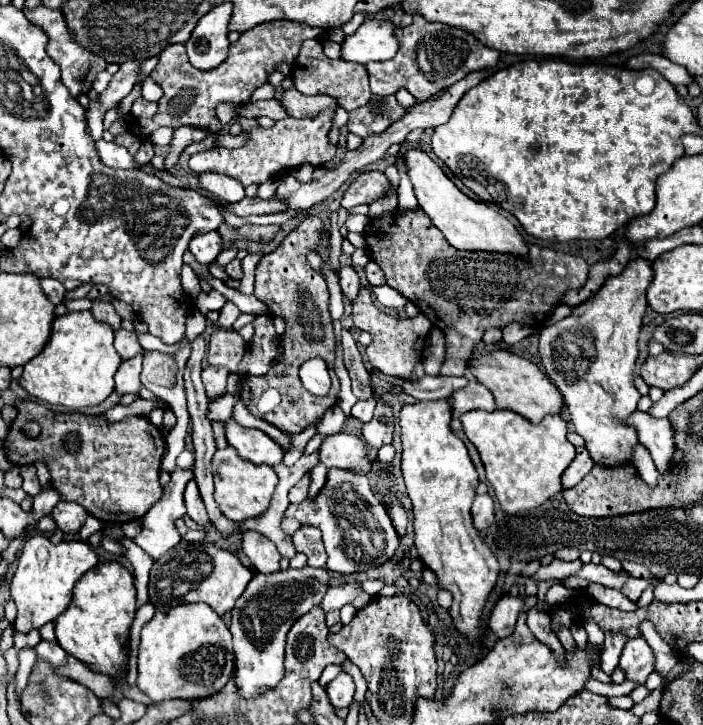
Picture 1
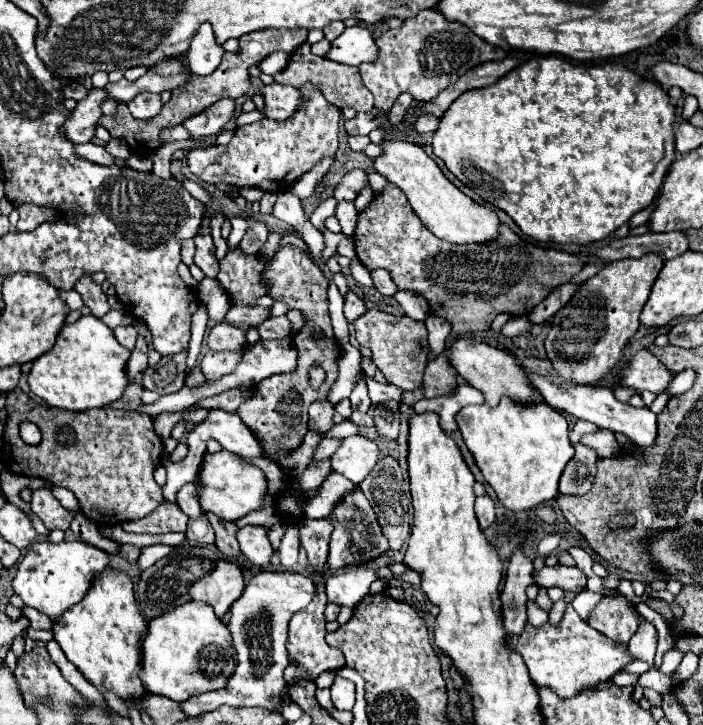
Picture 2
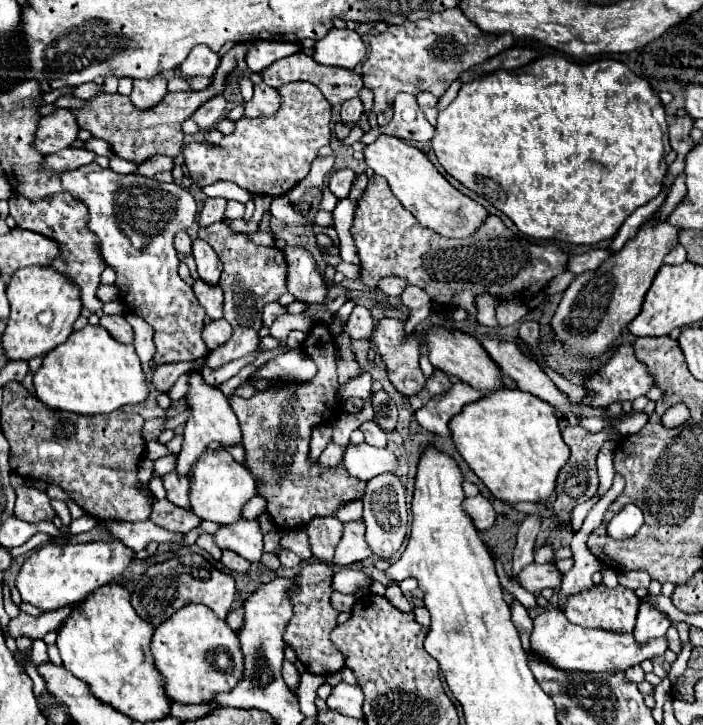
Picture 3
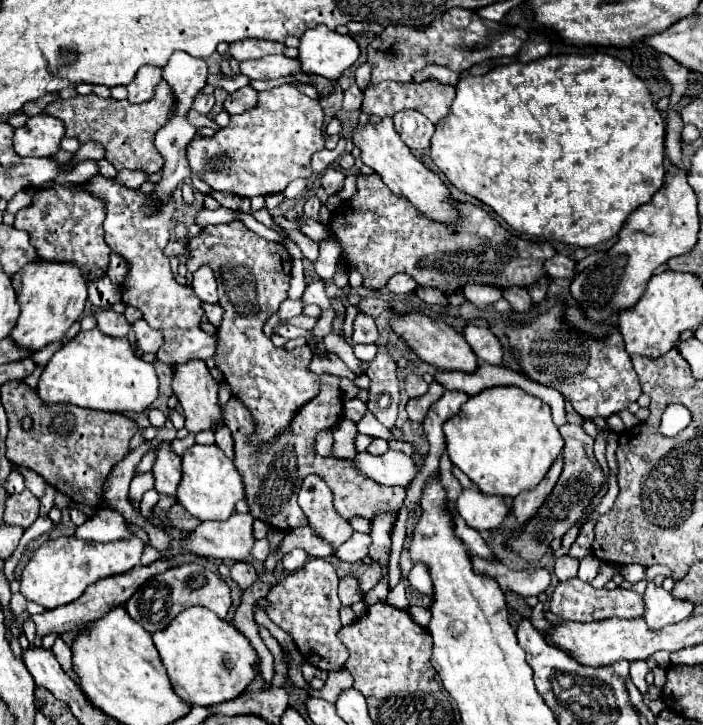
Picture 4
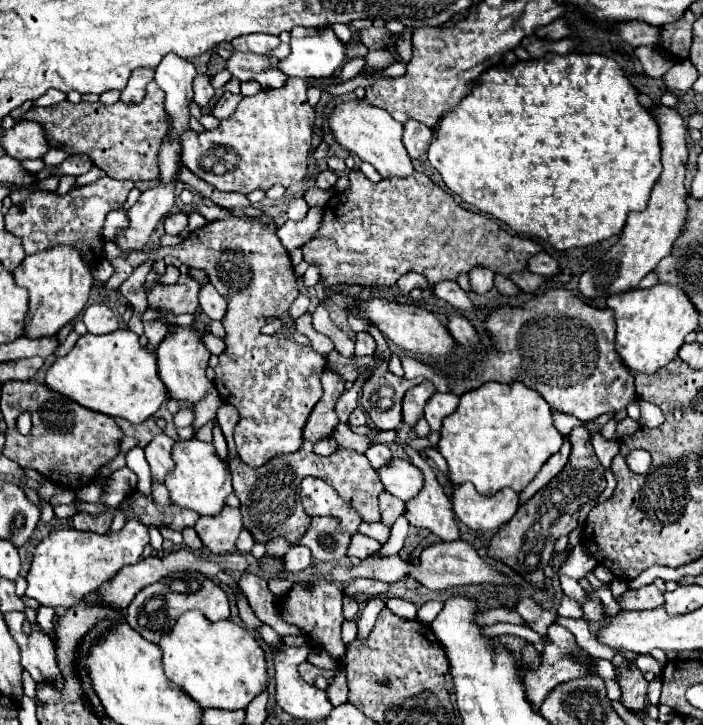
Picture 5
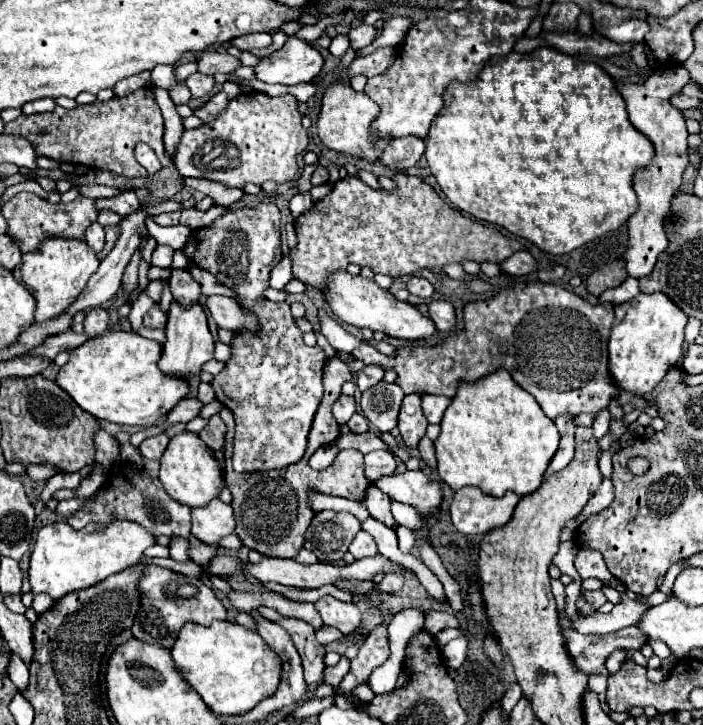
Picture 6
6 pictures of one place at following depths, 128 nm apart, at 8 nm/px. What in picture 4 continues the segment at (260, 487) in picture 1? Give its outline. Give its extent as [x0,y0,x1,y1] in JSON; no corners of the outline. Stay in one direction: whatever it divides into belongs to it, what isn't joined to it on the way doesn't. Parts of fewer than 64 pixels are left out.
[176,444,244,520]

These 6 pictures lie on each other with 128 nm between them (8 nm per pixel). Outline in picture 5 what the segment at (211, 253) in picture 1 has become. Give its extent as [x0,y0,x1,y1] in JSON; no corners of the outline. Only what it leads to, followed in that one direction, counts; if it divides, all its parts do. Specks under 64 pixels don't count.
[200,284,226,320]

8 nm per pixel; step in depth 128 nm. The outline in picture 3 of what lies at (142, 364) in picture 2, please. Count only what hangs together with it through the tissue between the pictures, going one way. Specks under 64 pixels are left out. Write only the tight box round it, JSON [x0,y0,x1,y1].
[126,314,154,364]

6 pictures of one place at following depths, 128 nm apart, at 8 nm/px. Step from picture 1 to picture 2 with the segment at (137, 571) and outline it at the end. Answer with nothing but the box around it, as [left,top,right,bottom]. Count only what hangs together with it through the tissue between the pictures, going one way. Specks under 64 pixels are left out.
[138,546,174,570]

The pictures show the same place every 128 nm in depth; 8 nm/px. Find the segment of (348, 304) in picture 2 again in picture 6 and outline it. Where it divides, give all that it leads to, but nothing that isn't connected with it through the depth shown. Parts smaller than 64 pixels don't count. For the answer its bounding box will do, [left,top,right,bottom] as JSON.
[352,280,616,418]

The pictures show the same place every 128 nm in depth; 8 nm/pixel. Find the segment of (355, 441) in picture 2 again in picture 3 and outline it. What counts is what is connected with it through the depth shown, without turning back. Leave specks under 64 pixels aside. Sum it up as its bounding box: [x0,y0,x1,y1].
[344,444,398,480]

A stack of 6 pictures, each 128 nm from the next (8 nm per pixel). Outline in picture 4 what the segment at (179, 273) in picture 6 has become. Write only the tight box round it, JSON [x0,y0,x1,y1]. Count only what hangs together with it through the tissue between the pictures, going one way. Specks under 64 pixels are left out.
[84,174,216,364]

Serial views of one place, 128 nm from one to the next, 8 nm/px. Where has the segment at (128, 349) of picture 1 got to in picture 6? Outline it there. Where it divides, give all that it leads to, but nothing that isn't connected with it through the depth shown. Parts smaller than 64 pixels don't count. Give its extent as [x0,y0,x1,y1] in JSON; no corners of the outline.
[84,308,110,336]

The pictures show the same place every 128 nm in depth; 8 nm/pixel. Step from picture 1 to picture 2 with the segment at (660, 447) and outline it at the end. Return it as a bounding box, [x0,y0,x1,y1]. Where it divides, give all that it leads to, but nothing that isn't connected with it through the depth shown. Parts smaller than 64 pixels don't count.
[526,370,656,446]

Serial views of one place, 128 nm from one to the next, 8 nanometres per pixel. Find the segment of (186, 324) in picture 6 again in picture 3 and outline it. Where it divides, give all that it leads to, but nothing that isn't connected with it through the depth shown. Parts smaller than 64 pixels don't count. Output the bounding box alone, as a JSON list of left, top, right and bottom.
[176,370,240,474]

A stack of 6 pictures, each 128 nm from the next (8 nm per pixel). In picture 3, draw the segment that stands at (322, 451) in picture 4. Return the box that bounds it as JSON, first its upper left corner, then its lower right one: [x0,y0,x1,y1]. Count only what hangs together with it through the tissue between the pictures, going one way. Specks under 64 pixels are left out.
[310,424,332,462]

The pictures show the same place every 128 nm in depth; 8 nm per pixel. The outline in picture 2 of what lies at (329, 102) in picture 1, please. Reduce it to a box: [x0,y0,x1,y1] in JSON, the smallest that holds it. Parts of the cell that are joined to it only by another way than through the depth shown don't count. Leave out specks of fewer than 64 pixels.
[262,84,300,120]

